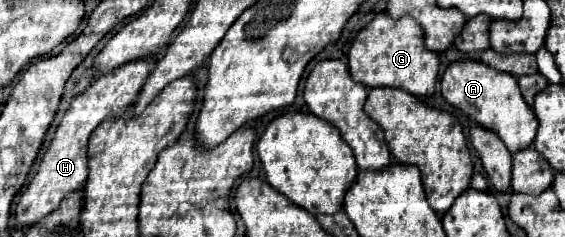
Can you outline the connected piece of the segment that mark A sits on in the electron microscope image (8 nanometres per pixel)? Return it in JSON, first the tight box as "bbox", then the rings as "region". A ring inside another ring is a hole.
{"bbox":[440,60,538,152],"region":[[[460,60],[444,70],[440,84],[446,102],[462,110],[474,124],[498,134],[498,138],[506,144],[510,152],[518,152],[532,146],[538,130],[538,120],[532,108],[524,102],[518,90],[518,80],[514,76],[502,74],[476,60]]]}

